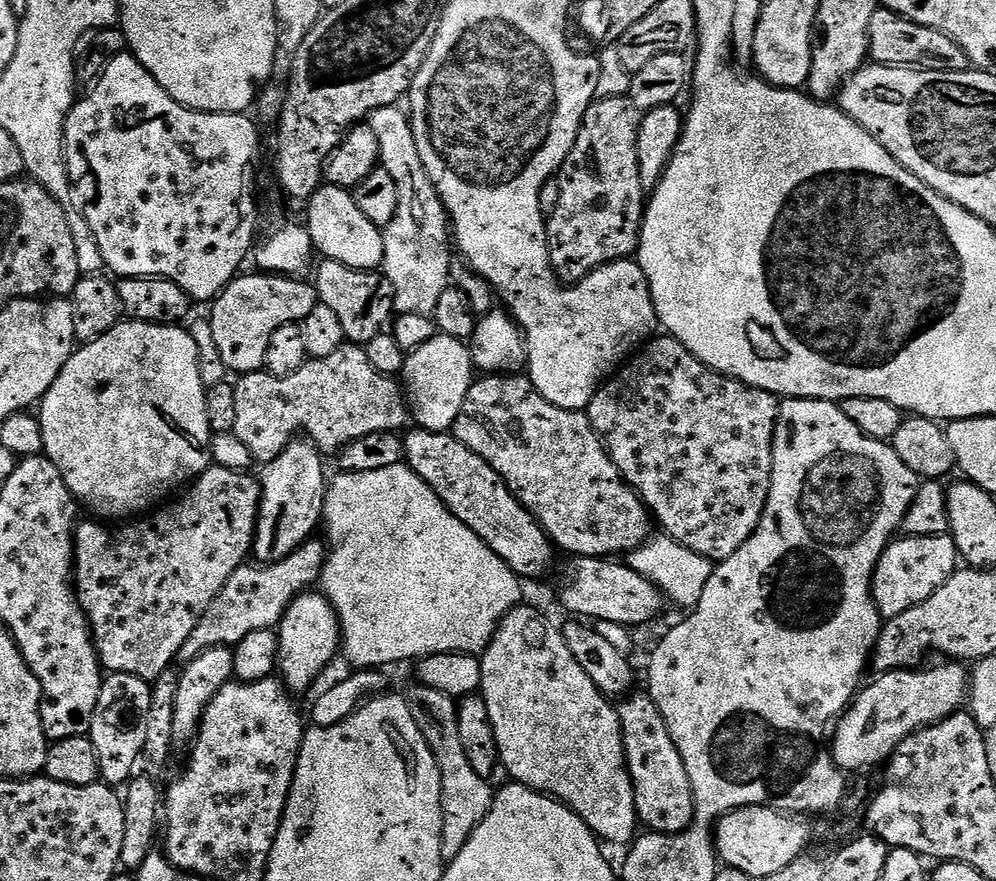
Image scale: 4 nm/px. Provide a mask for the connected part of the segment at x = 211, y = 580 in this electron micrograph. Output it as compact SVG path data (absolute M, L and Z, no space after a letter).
M210 466L201 476L197 476L195 480L191 481L188 490L189 492L181 500L173 499L168 502L173 502L173 504L165 503L159 510L117 527L120 528L117 532L107 532L103 528L105 525L95 519L92 519L93 521L88 520L85 524L84 521L77 523L74 533L74 587L76 589L76 600L79 602L85 618L88 619L88 626L92 630L92 639L96 641L96 653L100 656L100 667L105 673L134 674L138 678L149 682L156 681L164 671L171 669L177 663L182 646L186 646L186 638L190 638L190 634L194 634L194 626L198 626L202 614L206 614L207 608L210 607L210 602L214 602L214 598L218 598L218 590L222 590L222 586L226 586L226 582L230 582L230 574L234 574L234 570L238 570L249 559L252 550L252 539L256 537L256 519L260 509L259 479L247 471L235 472L232 469Z

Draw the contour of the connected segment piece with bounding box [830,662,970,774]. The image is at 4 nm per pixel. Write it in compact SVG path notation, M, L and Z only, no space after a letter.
M960 662L940 663L944 664L938 665L937 668L924 668L921 672L916 672L917 670L885 672L877 675L873 684L865 683L857 691L852 703L839 717L838 723L835 725L835 728L837 727L836 737L833 738L832 745L830 745L834 762L845 774L860 772L863 768L874 767L875 764L883 765L907 736L911 736L919 728L928 728L931 724L945 720L965 703L970 679L965 665Z

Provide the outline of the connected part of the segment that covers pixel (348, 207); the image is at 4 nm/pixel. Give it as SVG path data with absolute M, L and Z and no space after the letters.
M325 183L312 195L312 199L307 201L306 208L306 227L312 239L312 246L323 259L342 262L351 268L369 270L379 269L383 265L383 231L374 226L374 222L370 222L370 218L362 214L362 210L358 210L358 202L354 202L349 189Z

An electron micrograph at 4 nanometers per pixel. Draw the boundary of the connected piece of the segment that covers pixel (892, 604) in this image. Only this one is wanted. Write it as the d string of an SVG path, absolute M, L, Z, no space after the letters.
M951 535L893 539L880 555L872 575L872 601L885 621L893 620L898 614L926 602L926 598L943 586L957 568L958 553Z

